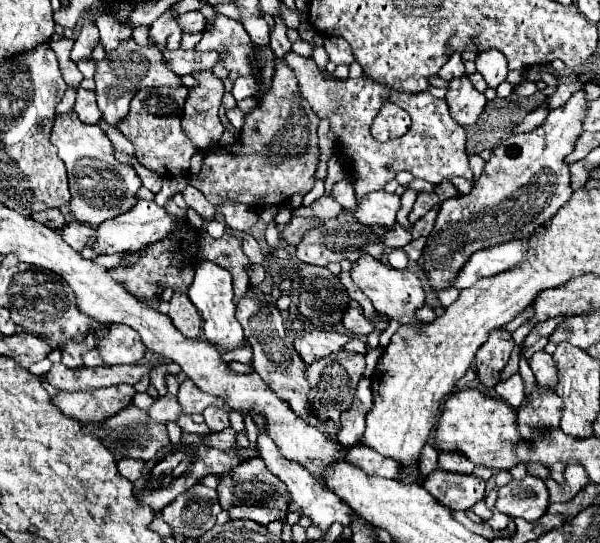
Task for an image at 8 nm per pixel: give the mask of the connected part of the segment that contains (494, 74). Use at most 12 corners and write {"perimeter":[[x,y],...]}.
{"perimeter":[[484,50],[476,68],[490,88],[506,80],[508,60],[500,50]]}

